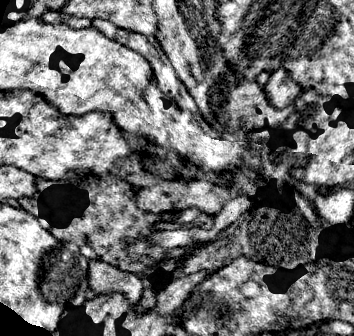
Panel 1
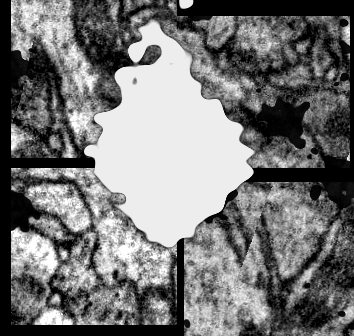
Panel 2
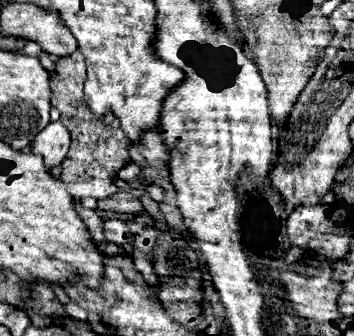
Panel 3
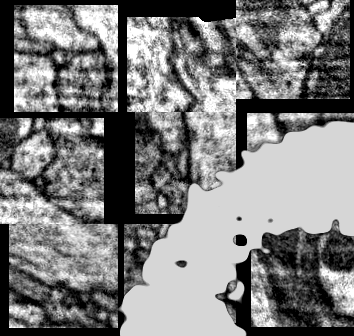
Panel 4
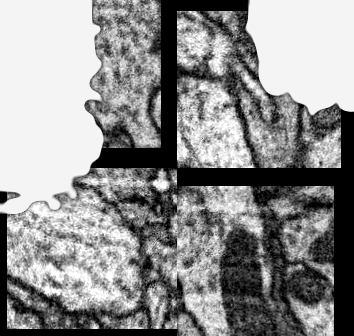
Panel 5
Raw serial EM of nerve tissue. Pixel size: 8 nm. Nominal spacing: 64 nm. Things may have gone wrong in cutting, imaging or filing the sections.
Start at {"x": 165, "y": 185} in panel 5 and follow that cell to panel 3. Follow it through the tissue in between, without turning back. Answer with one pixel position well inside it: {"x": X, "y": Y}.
{"x": 129, "y": 172}

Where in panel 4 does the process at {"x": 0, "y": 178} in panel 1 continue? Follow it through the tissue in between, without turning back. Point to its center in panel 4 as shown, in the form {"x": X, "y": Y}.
{"x": 44, "y": 20}

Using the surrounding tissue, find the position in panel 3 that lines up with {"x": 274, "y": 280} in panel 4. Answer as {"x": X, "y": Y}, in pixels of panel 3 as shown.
{"x": 254, "y": 284}

